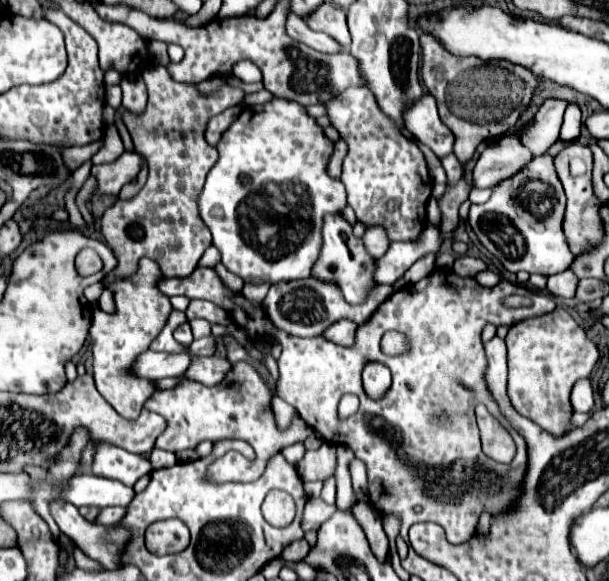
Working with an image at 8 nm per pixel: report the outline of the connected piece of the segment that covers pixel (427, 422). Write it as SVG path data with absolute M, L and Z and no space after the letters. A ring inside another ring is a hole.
M197 268L193 274L185 278L163 278L159 282L159 288L167 296L187 296L187 298L201 298L217 304L223 308L233 324L241 330L245 330L249 340L263 340L269 334L277 338L277 342L283 346L283 354L277 360L279 364L279 384L277 384L277 396L283 398L287 404L291 404L299 416L327 442L331 444L345 444L349 446L357 458L361 458L367 464L369 472L369 494L371 494L371 504L379 510L381 516L395 516L401 520L401 536L407 538L407 528L417 524L417 522L435 522L441 524L447 542L451 544L461 544L469 536L475 534L477 528L477 518L483 510L487 510L491 516L499 510L507 510L519 492L517 486L523 480L525 468L527 468L527 446L523 436L499 414L499 406L495 406L495 398L491 398L487 382L483 382L485 372L487 372L487 358L485 350L481 344L481 330L487 322L493 322L495 326L499 324L517 324L527 318L537 318L543 314L549 314L551 310L557 308L555 300L545 294L533 294L523 286L515 286L509 280L501 280L493 288L481 286L475 278L463 278L457 276L453 270L445 268L435 268L429 276L421 278L415 284L405 284L401 290L391 294L383 304L377 306L377 310L369 316L367 322L359 324L355 344L351 348L339 346L331 340L325 340L323 336L313 336L313 338L299 338L299 336L289 336L283 334L283 330L275 330L271 322L267 322L267 314L263 314L263 306L247 300L243 294L231 294L227 286L223 286L223 280L215 274L215 268ZM519 294L519 296L529 296L533 300L531 306L521 306L521 308L509 308L503 304L505 296ZM395 330L401 332L407 342L409 350L399 354L399 356L387 356L381 352L381 338L385 332ZM367 360L375 360L385 364L391 370L393 382L391 388L379 398L373 400L365 394L363 384L361 384L361 370ZM347 392L353 392L359 396L361 406L357 414L341 420L337 416L337 404L339 398ZM485 404L489 412L501 420L501 424L509 430L517 444L517 454L509 464L499 464L491 458L487 458L481 450L481 438L475 422L475 406ZM415 506L421 506L421 512L415 512Z

